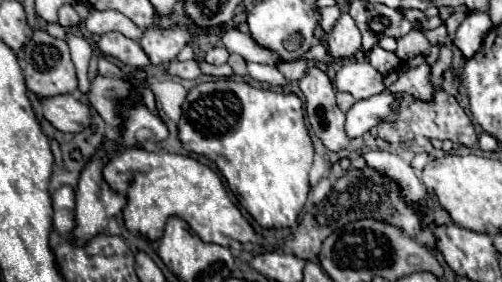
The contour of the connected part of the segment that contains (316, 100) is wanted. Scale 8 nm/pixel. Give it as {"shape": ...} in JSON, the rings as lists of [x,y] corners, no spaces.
{"shape":[[[310,66],[306,76],[300,80],[300,88],[306,96],[306,114],[308,120],[324,142],[326,148],[338,152],[348,146],[346,132],[344,132],[344,112],[336,106],[336,90],[326,72],[316,66]]]}

